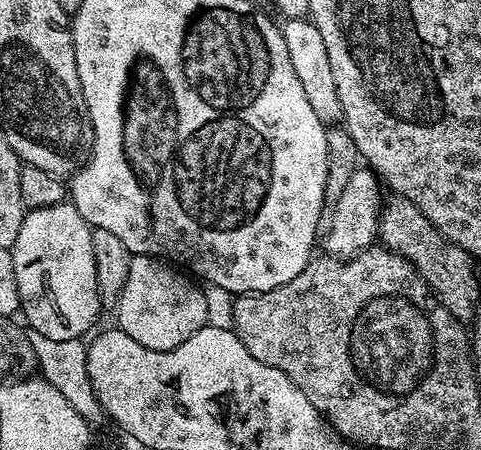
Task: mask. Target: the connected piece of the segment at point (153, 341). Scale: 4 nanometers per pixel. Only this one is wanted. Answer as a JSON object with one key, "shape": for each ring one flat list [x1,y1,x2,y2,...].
{"shape":[[152,255,133,256,128,265,128,281,124,281,124,293,120,293,116,308,117,330,128,333,132,341,140,341,140,345,157,351,171,351,176,345,188,341,192,333,207,326,208,313,203,288,197,282,189,281,194,282,169,262]]}

